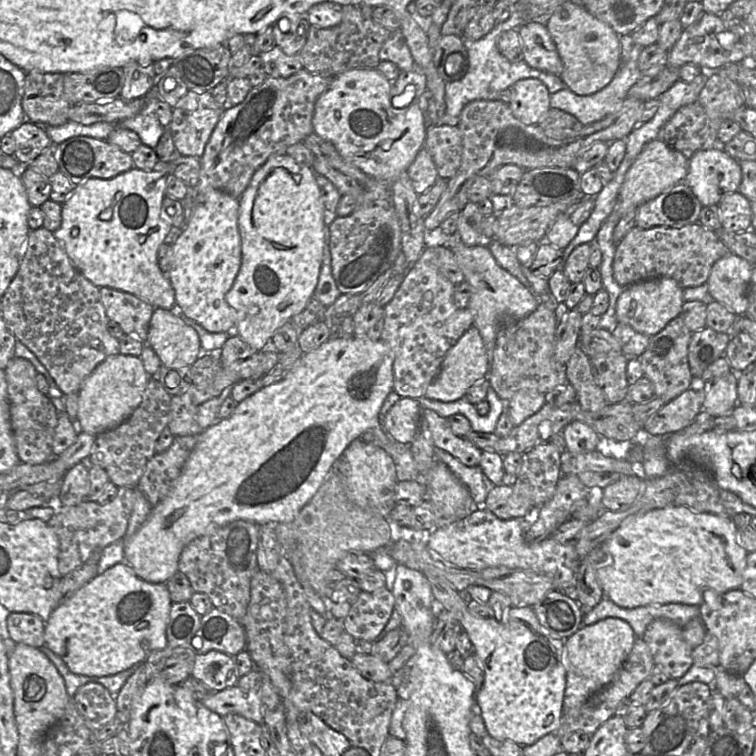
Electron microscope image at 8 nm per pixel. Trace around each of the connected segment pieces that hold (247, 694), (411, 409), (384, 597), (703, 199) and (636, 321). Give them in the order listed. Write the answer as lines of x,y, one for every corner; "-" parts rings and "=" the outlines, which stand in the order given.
236,684
209,694
201,702
221,717
236,713
257,724
263,723
260,690
244,690
=
401,398
387,412
385,428
397,442
411,444
419,432
421,414
418,400
=
388,588
360,591
343,621
344,631
354,639
374,642
394,610
395,599
=
701,150
689,158
684,179
703,207
718,205
728,194
738,191
742,170
738,160
723,150
=
660,277
634,283
622,291
616,302
617,321
637,332
653,336
680,315
684,304
684,289
672,278

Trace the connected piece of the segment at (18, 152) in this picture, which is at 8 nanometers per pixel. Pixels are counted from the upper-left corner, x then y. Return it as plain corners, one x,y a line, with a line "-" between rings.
25,120
11,134
15,140
14,156
22,163
31,163
52,141
36,124

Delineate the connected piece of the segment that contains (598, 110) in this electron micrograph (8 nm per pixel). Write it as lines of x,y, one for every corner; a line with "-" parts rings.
634,44
627,61
624,61
612,81
602,90
587,96
580,96
569,88
556,91
550,95
550,108
557,108
576,117
584,126
600,121
621,109
630,88
641,78
638,58
642,47

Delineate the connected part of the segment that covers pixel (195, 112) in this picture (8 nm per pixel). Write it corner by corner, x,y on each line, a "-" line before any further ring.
189,90
172,108
168,126
176,152
200,158
224,111
211,92

